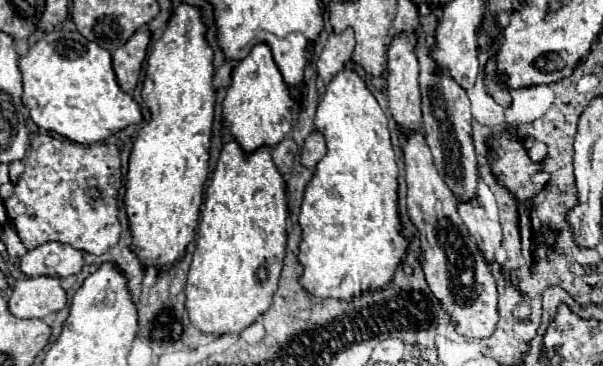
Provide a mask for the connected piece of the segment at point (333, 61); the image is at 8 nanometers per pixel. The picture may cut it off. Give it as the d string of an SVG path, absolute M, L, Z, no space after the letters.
M346 29L340 35L330 35L328 43L322 51L322 55L318 57L318 79L322 83L330 83L340 71L344 71L346 63L352 57L356 39L354 39L354 31Z

